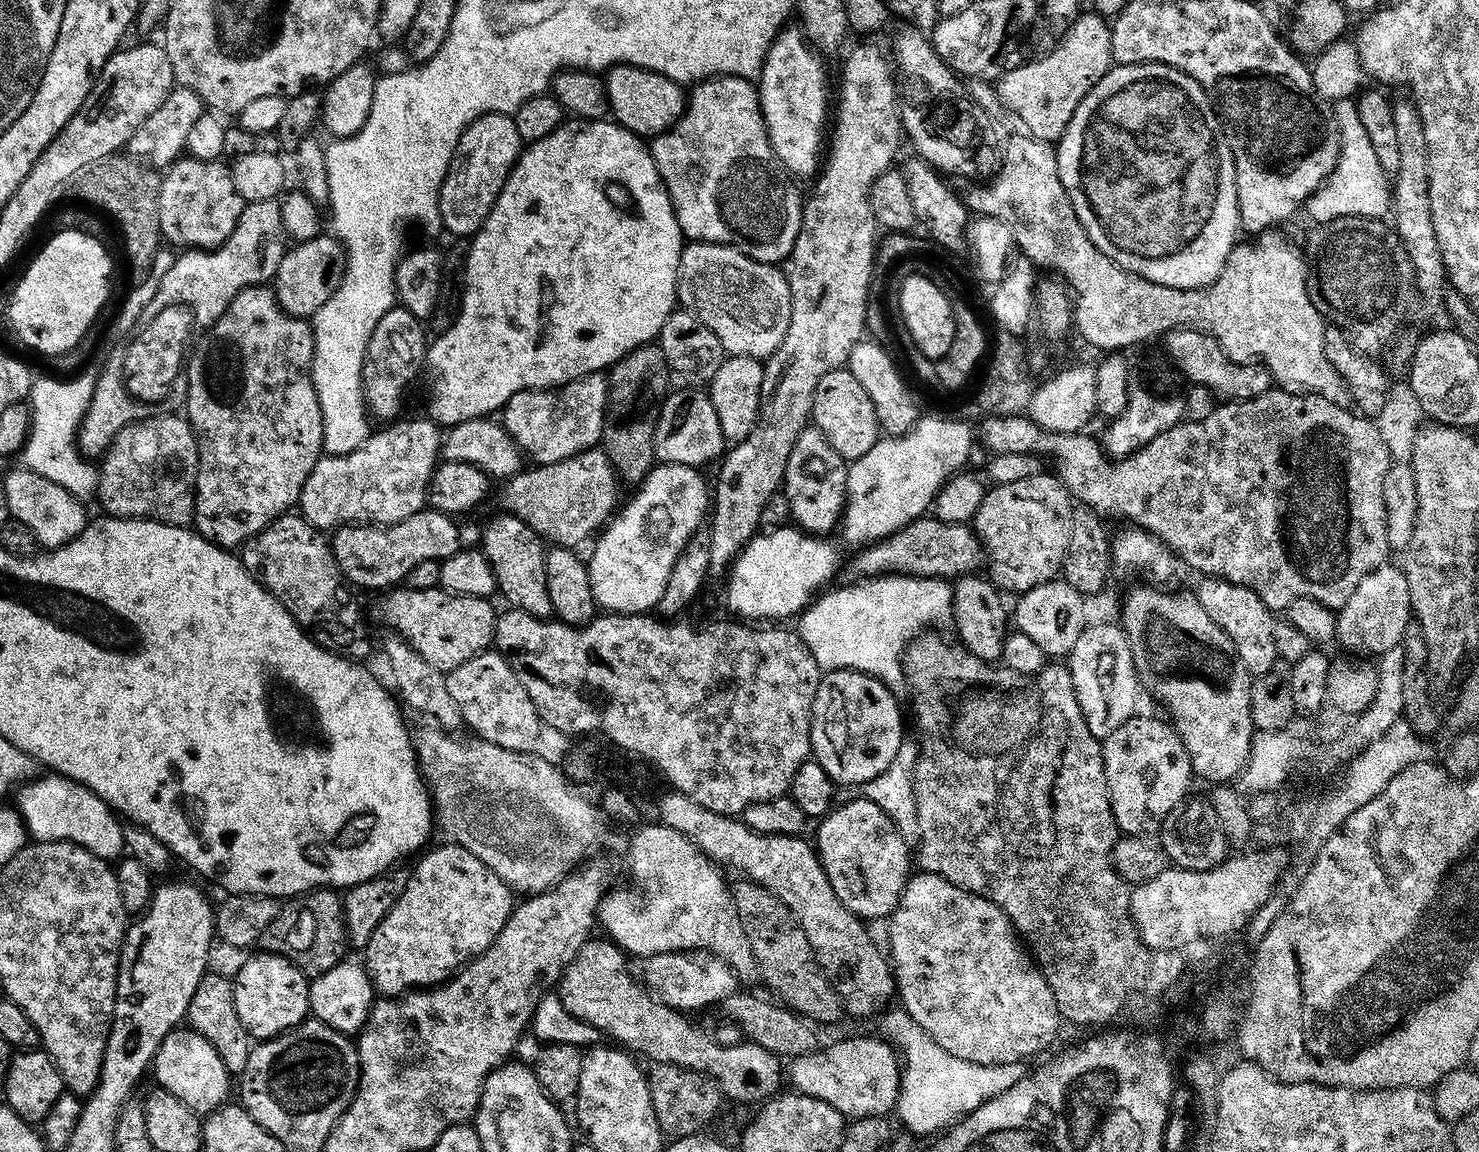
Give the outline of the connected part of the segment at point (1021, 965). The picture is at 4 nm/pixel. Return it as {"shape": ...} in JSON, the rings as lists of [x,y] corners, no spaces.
{"shape":[[[917,871],[908,881],[904,888],[902,898],[898,902],[896,909],[892,911],[889,919],[890,930],[890,963],[896,977],[896,991],[899,1003],[908,1012],[909,1017],[914,1020],[934,1040],[942,1046],[943,1050],[948,1050],[957,1058],[965,1059],[966,1062],[980,1063],[982,1066],[994,1066],[995,1064],[1005,1064],[1006,1062],[1021,1062],[1024,1056],[1032,1056],[1035,1052],[1040,1052],[1056,1036],[1056,1031],[1062,1025],[1060,1008],[1054,1002],[1054,994],[1046,982],[1046,978],[1036,967],[1027,947],[1016,935],[1016,929],[1008,922],[1008,915],[1000,909],[994,902],[990,902],[981,896],[975,896],[973,892],[962,890],[946,878],[935,876],[929,872]]]}

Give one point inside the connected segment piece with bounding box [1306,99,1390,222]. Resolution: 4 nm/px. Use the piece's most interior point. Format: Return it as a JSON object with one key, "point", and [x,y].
{"point":[1357,186]}

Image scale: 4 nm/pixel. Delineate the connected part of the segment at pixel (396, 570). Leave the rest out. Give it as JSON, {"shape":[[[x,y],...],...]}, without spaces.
{"shape":[[[425,510],[418,514],[410,514],[410,518],[397,524],[383,526],[379,524],[342,524],[331,533],[330,543],[334,558],[340,567],[340,573],[349,585],[355,586],[357,589],[380,588],[379,590],[388,590],[407,578],[410,570],[414,570],[414,566],[418,566],[418,562],[448,560],[455,552],[461,551],[460,528],[456,523],[457,521],[447,512]]]}

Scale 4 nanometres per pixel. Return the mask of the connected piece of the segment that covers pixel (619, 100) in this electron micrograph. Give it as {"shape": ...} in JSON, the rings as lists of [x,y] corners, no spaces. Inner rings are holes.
{"shape":[[[633,64],[607,69],[604,88],[608,92],[610,116],[615,123],[641,138],[655,138],[674,127],[684,113],[686,92],[675,80]]]}

